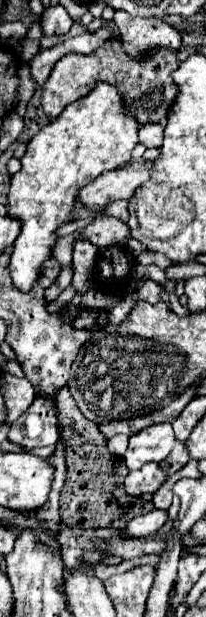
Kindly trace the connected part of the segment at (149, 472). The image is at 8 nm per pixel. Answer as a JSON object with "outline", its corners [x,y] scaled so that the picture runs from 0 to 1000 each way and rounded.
{"outline":[[[723,750],[665,763],[626,763],[617,776],[607,776],[607,796],[617,802],[675,806],[694,799],[752,799],[820,770],[791,767],[772,750]]]}

